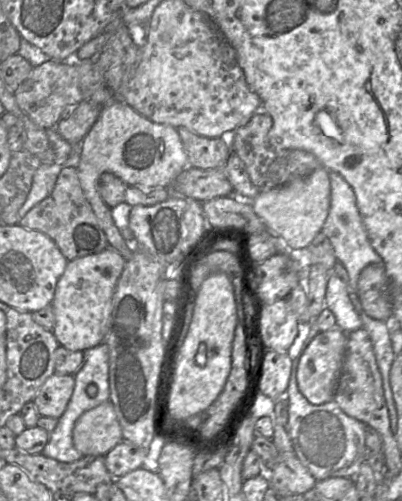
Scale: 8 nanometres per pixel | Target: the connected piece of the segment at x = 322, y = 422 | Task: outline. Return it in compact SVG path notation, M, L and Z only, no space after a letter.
M316 320L312 321L300 352L292 360L291 374L286 391L289 396L288 425L290 438L296 456L317 481L331 477L354 478L368 454L365 445L366 424L348 416L334 400L321 405L311 404L301 394L297 384L299 360L309 343L319 332Z

